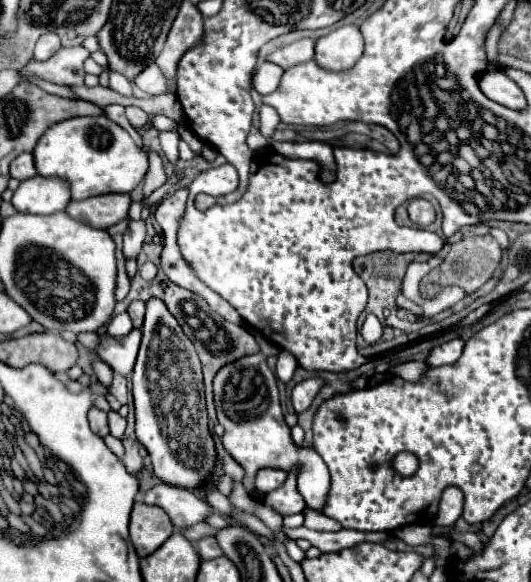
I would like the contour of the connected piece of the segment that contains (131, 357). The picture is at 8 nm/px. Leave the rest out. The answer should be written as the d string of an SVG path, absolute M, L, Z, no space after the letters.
M132 329L124 337L100 335L100 343L94 349L94 353L100 359L104 359L110 367L114 367L116 373L128 377L132 373L132 367L134 367L136 355L138 355L140 339L142 339L142 331L140 329Z

